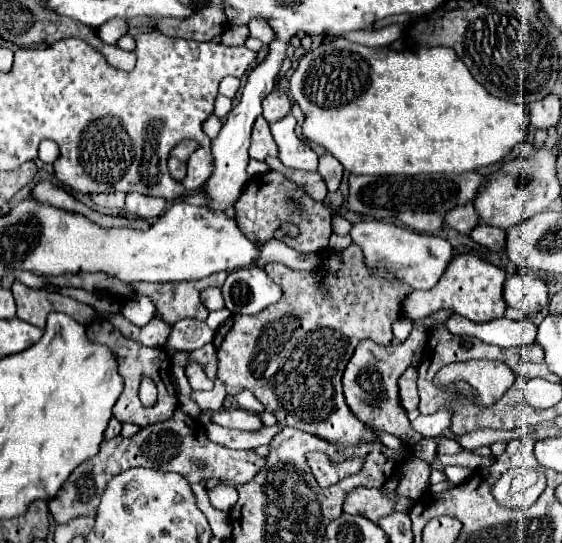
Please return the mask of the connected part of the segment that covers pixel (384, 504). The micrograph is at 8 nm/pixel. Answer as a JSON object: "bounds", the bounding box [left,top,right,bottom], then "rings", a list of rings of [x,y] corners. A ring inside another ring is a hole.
{"bounds":[344,487,392,521],"rings":[[[356,487],[352,489],[352,493],[346,495],[344,499],[344,513],[350,515],[362,515],[370,521],[378,521],[380,517],[392,513],[392,501],[384,501],[384,497],[380,497],[380,489],[368,489],[368,487]]]}

